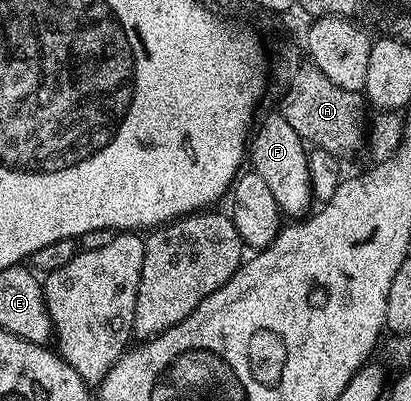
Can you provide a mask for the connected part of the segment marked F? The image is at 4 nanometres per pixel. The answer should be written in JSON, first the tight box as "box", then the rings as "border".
{"box":[248,110,313,220],"border":[[[273,110],[255,123],[249,141],[248,162],[258,176],[262,176],[273,193],[281,213],[288,218],[298,220],[307,215],[313,203],[312,181],[308,168],[309,151],[294,128],[286,122],[284,115]]]}

